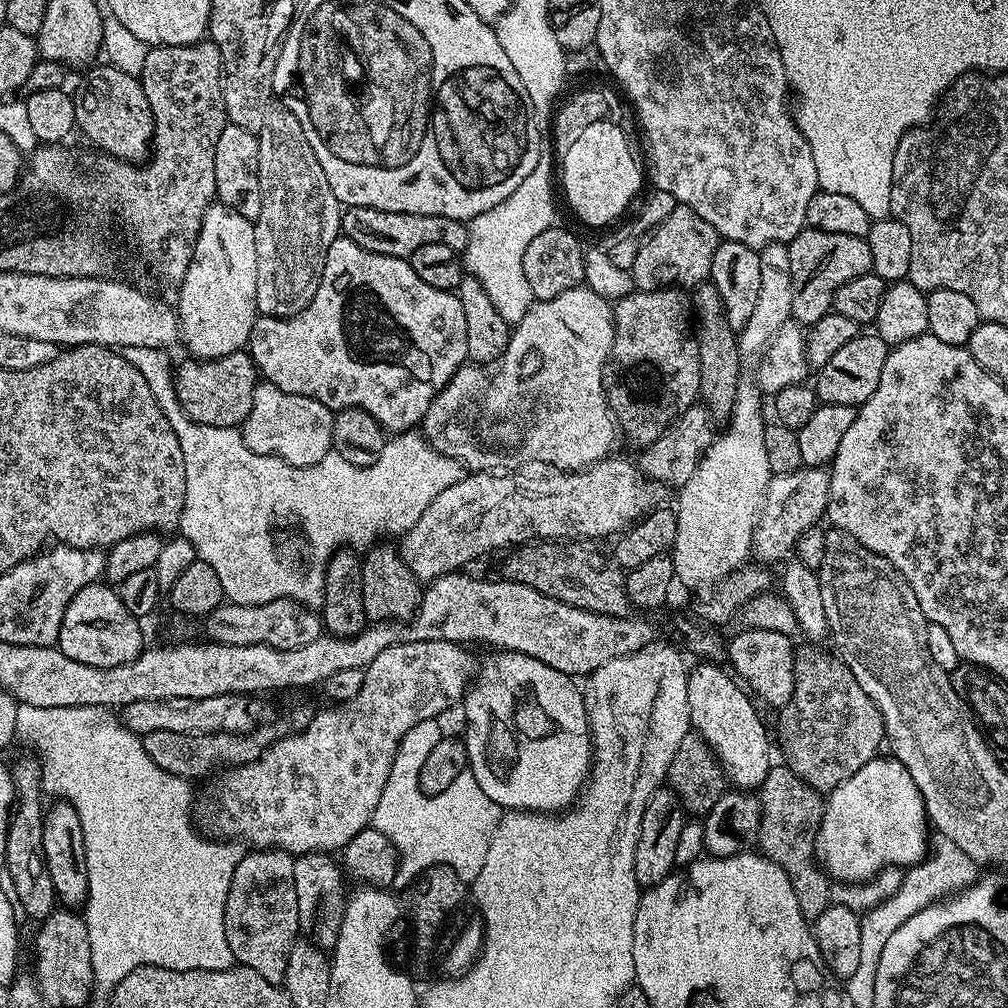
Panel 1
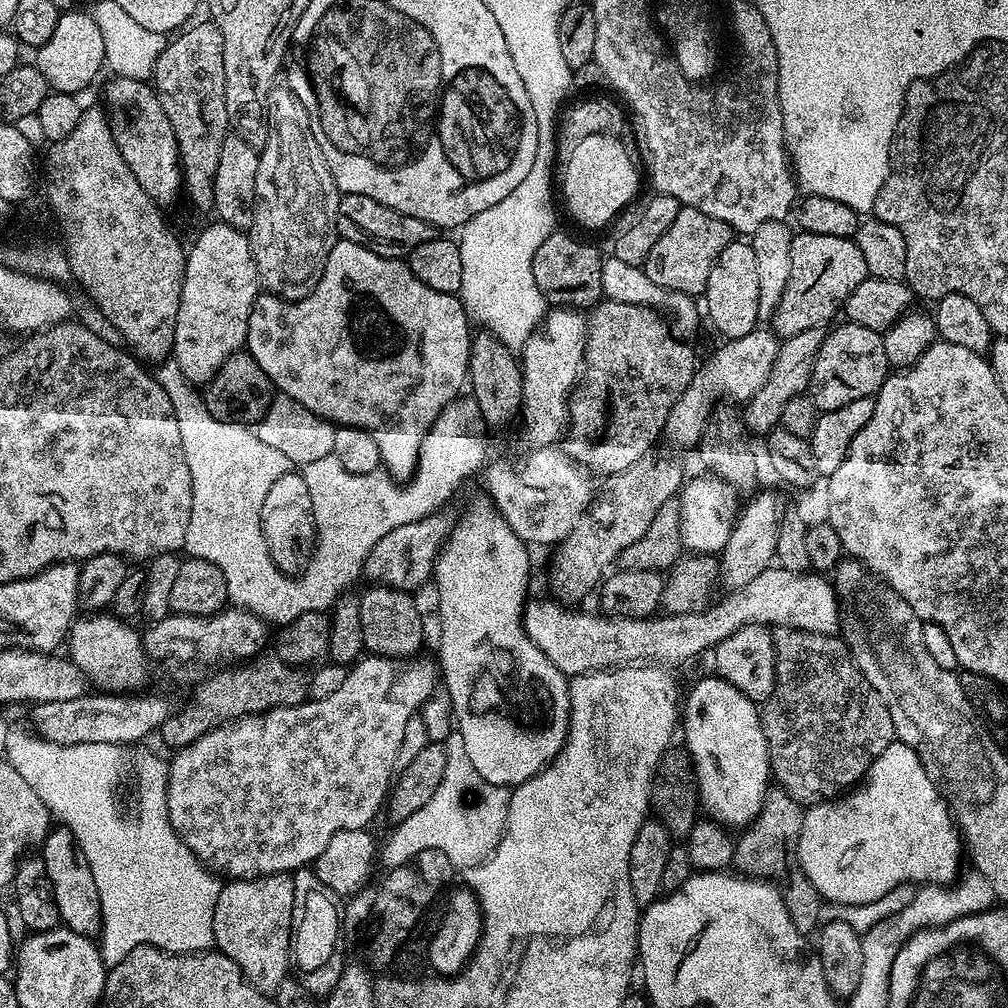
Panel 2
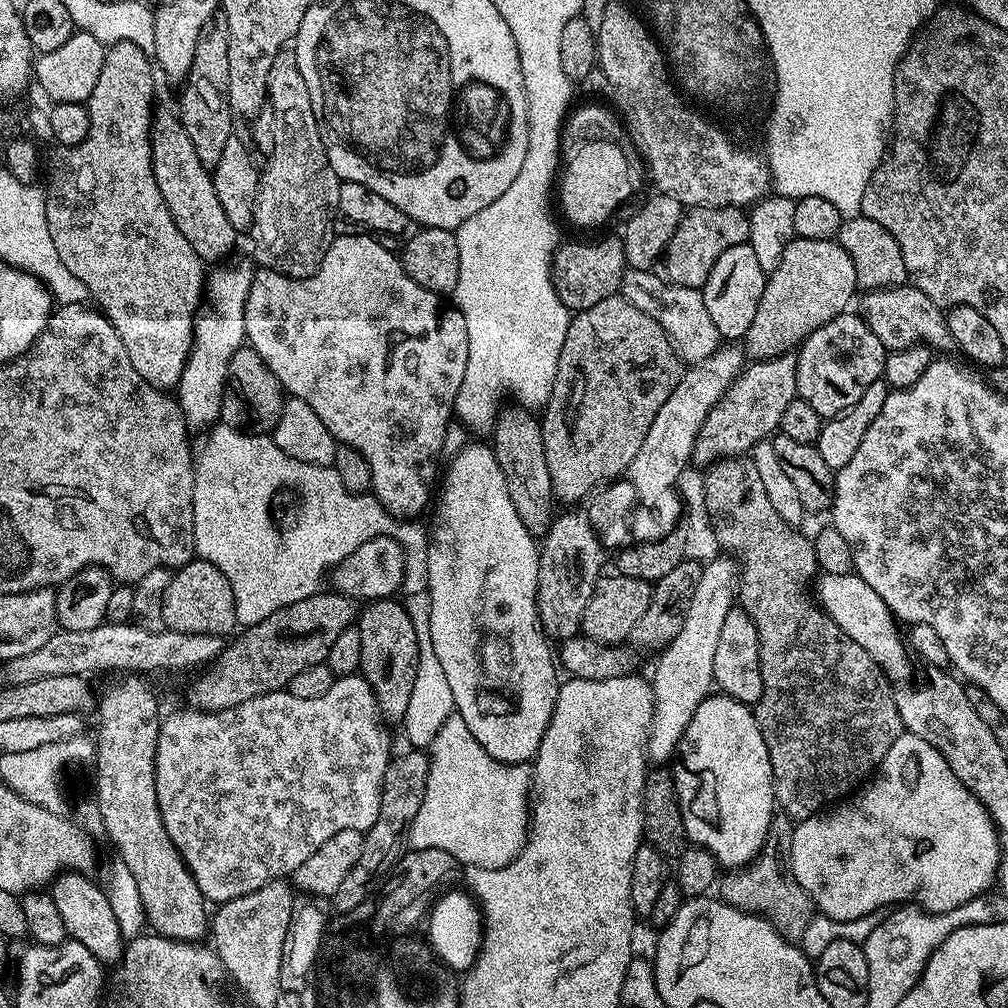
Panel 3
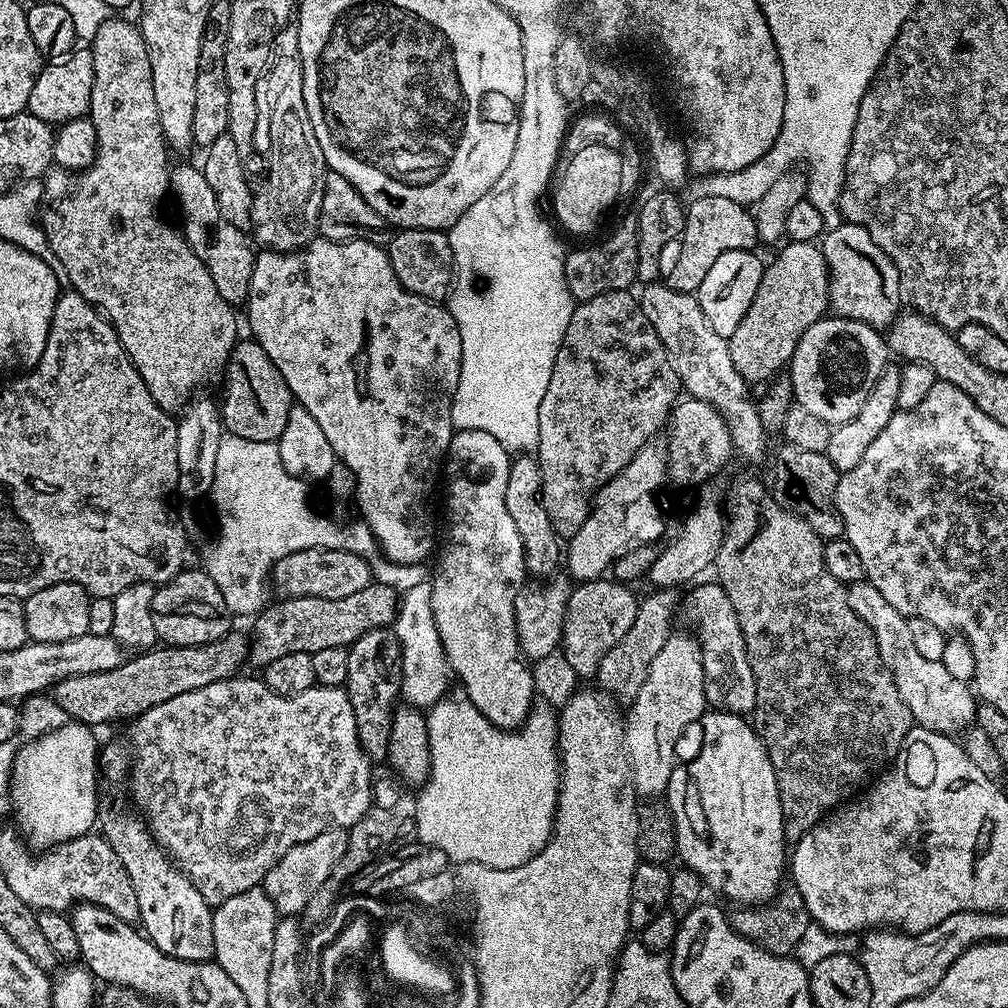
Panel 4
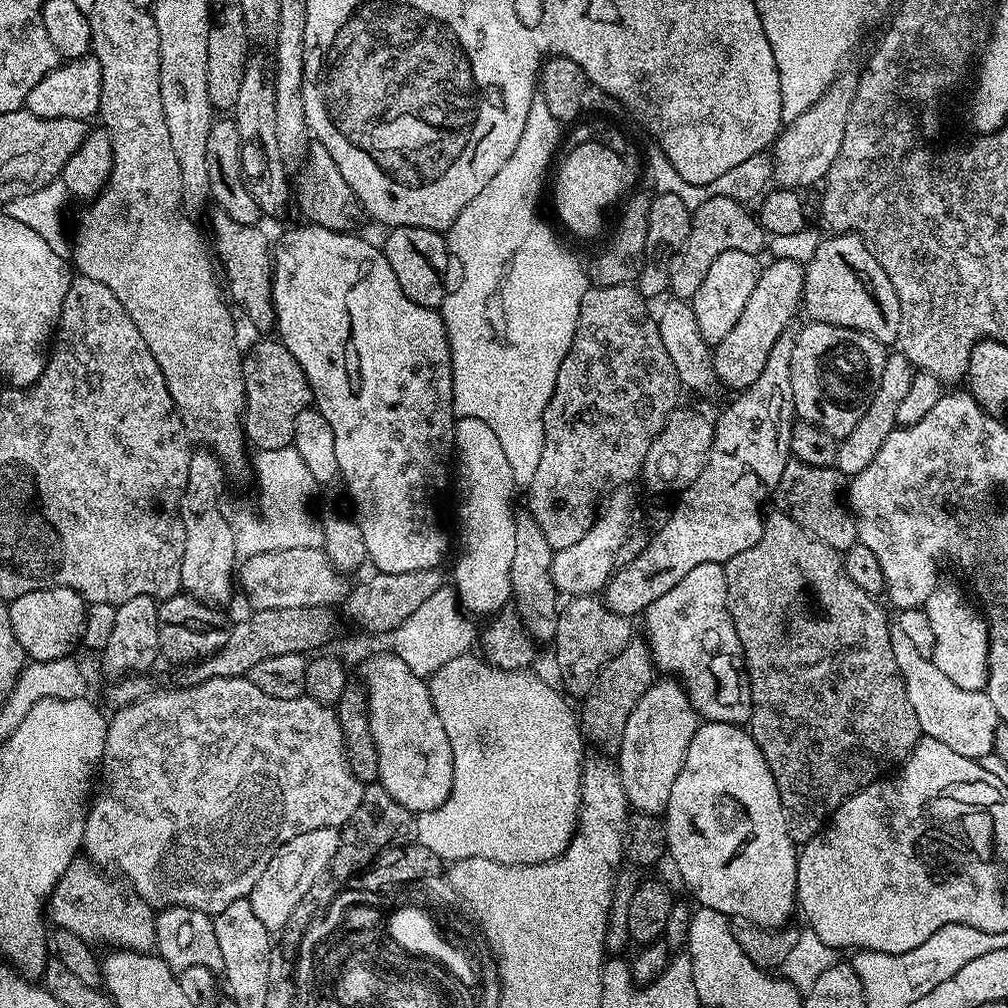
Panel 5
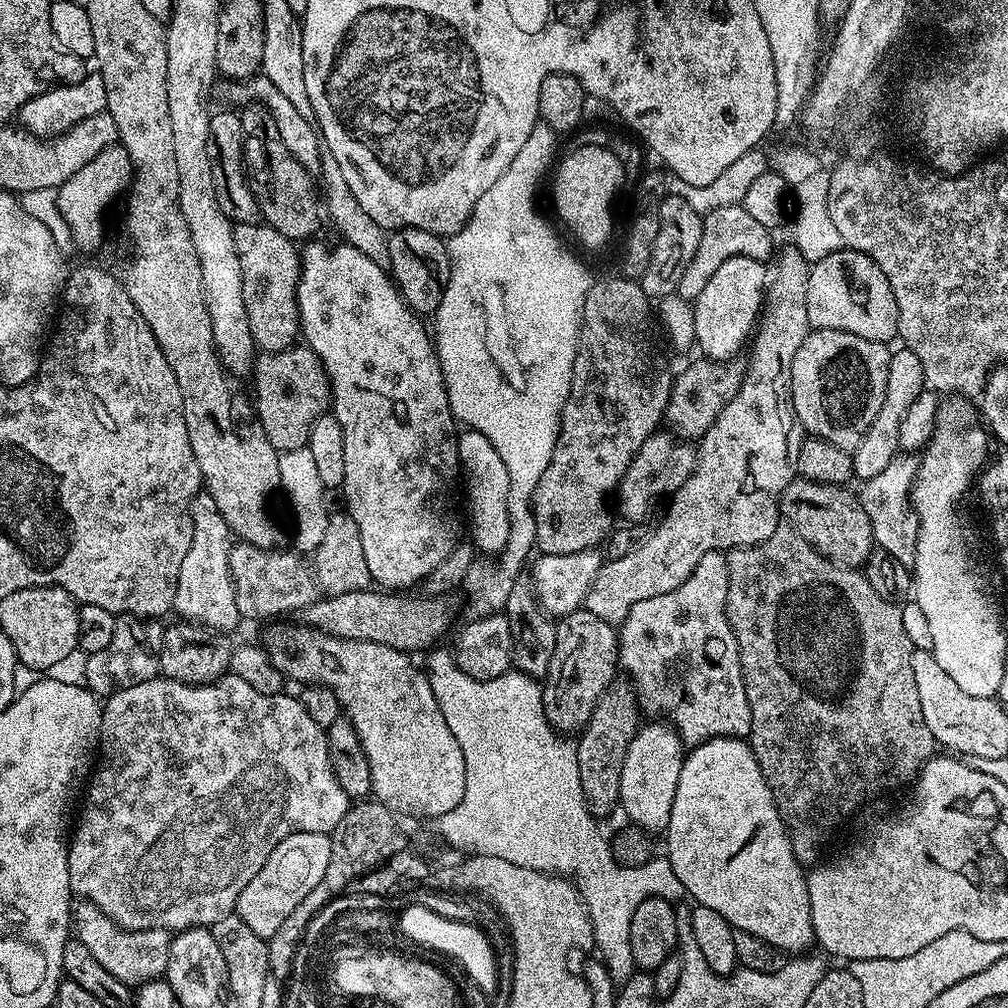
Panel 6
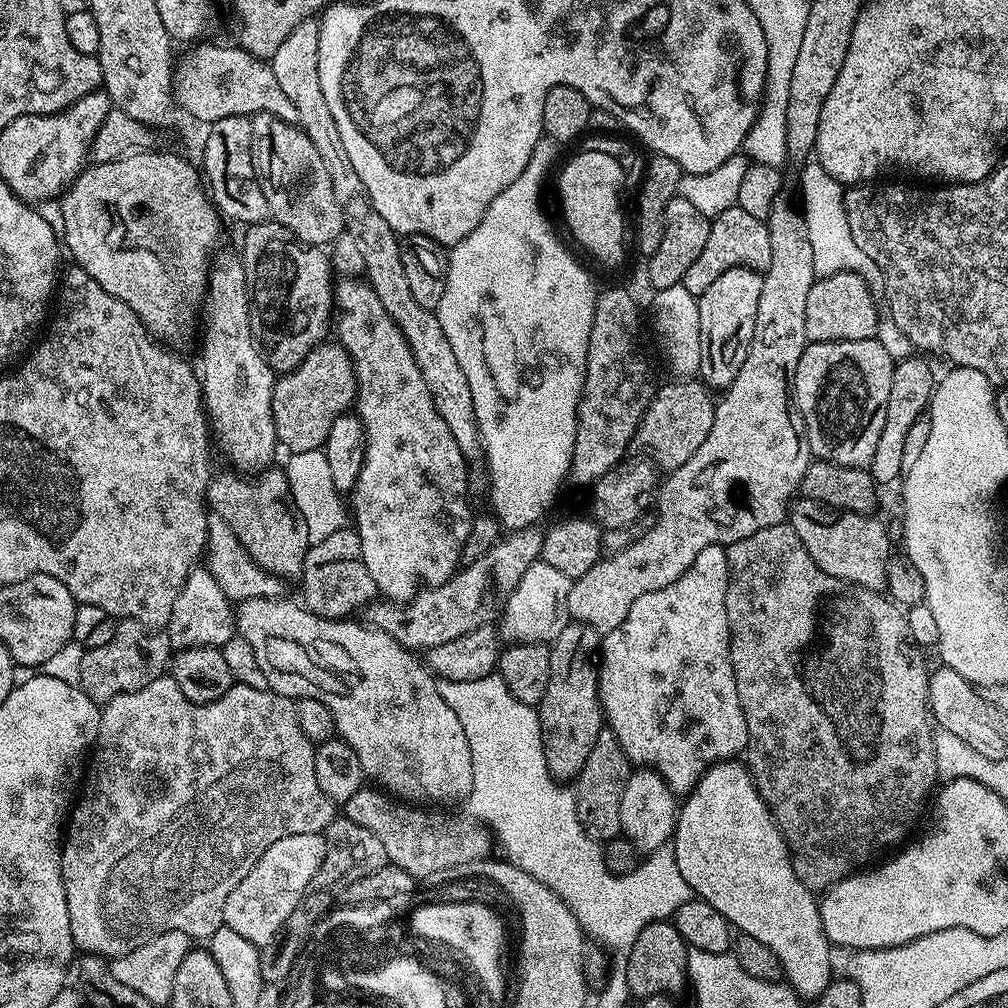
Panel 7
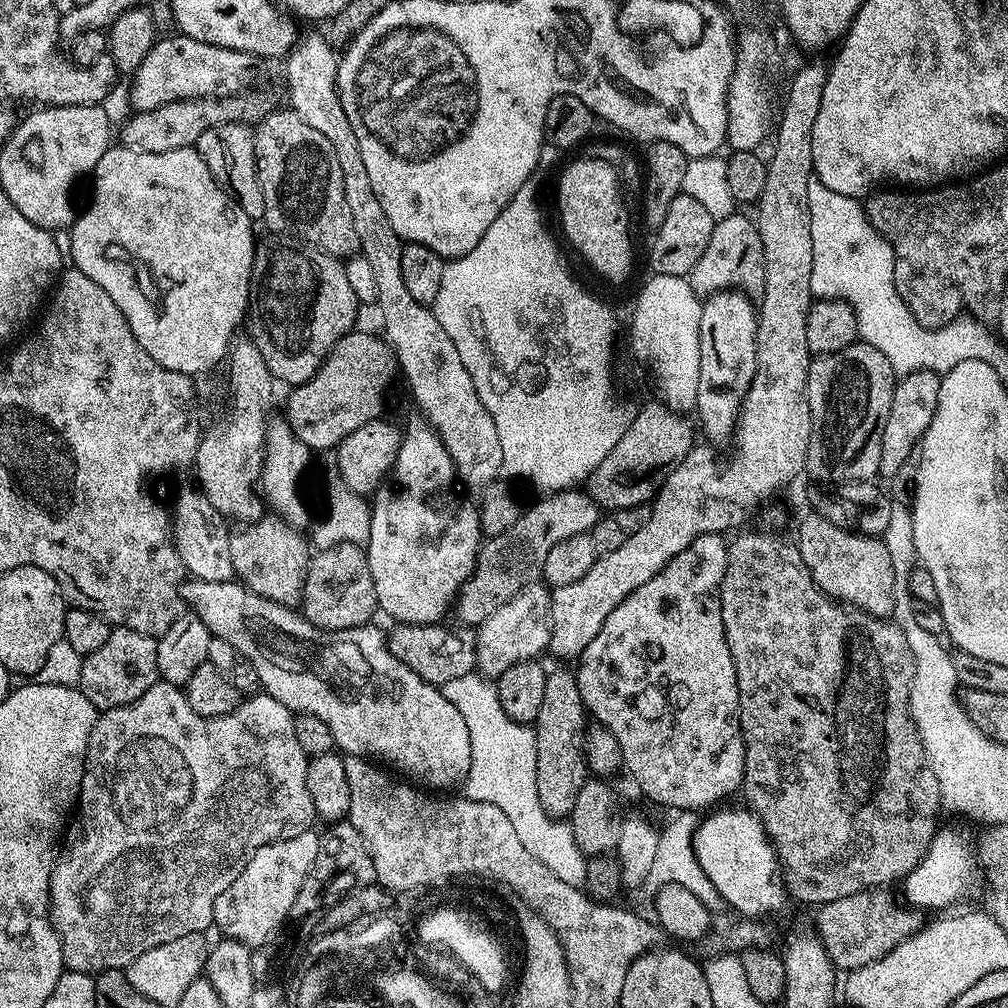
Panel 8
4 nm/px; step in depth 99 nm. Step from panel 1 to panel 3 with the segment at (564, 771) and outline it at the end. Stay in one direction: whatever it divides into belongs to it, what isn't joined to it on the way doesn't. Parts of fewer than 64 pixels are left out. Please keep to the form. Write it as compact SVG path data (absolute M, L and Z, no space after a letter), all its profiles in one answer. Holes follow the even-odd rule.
M472 442L465 443L464 447L459 452L451 457L452 461L448 464L448 469L443 469L442 480L444 476L444 485L440 488L440 501L436 504L436 517L432 520L432 532L430 528L430 535L426 540L426 555L428 558L429 576L427 586L427 596L429 598L429 630L428 636L430 642L433 643L434 652L438 656L439 665L442 666L443 673L446 674L446 682L450 682L450 691L453 695L453 702L455 704L455 711L458 713L459 719L470 730L470 734L474 734L474 738L482 746L482 750L486 750L486 754L490 754L490 758L494 758L499 764L522 764L527 765L529 761L535 757L538 746L542 742L542 734L546 734L546 726L550 726L550 718L554 714L554 702L558 698L558 690L562 683L561 677L556 677L556 668L558 672L558 664L554 659L554 652L548 649L549 641L546 639L537 619L536 619L536 586L538 580L538 566L540 565L540 549L538 547L537 537L531 536L529 532L524 531L522 522L518 518L518 514L514 510L514 506L510 502L510 494L506 494L506 482L502 474L502 466L498 466L498 458L493 454L491 447L487 443L472 444Z

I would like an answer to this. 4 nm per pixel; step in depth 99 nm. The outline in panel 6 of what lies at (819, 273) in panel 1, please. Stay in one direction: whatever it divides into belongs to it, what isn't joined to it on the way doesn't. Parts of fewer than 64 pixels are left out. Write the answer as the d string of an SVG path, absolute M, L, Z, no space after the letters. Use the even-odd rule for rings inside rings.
M699 358L675 373L670 390L670 402L666 413L666 424L679 439L689 442L699 441L701 436L714 426L718 414L730 406L730 398L738 394L744 381L745 361L740 358L721 360Z

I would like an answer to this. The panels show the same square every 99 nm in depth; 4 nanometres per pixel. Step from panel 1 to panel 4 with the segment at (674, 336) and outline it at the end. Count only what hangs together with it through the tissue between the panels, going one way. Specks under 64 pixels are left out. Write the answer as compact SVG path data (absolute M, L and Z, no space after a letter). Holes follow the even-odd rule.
M631 291L607 292L598 294L598 298L581 300L572 309L570 326L566 326L566 334L562 338L562 346L558 350L558 358L554 358L554 370L550 374L550 386L546 386L546 395L542 398L542 406L538 406L538 446L535 455L540 461L542 470L542 490L540 491L540 501L546 510L546 518L550 518L550 526L562 538L571 538L582 530L582 522L586 522L588 513L592 507L592 497L596 495L602 485L610 483L627 464L646 446L655 436L660 427L663 429L669 423L672 410L678 403L682 387L678 374L675 373L670 364L670 358L664 349L658 334L655 333L654 326L650 324L648 318L640 308L640 301L635 295L631 296Z

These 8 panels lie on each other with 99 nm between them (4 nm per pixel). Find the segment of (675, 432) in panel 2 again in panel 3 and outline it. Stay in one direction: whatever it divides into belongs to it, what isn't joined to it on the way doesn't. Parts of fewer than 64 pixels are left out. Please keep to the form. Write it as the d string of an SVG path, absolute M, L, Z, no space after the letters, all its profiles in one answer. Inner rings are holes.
M721 346L704 361L681 371L678 386L670 390L670 398L666 398L658 414L654 414L654 422L650 422L650 430L646 430L642 447L638 454L634 454L634 462L630 462L627 472L609 483L605 492L597 491L591 497L592 505L586 519L605 549L619 550L629 544L650 542L677 531L680 500L676 497L675 484L679 482L684 467L689 467L694 442L708 412L736 383L736 377L745 367L746 356L739 347Z

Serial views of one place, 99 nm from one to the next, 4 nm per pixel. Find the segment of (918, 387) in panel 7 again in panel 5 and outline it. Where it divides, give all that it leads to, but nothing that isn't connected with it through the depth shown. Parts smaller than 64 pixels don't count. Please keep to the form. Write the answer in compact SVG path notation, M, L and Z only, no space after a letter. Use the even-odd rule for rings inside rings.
M892 350L884 357L882 366L882 378L878 378L878 386L874 390L874 398L870 406L866 406L866 414L862 414L858 426L850 430L838 443L838 458L835 462L835 468L845 476L851 478L862 474L870 462L878 455L878 450L882 450L882 442L890 438L890 434L898 427L896 419L898 418L898 405L903 401L907 391L910 390L910 382L916 377L911 362L899 350Z

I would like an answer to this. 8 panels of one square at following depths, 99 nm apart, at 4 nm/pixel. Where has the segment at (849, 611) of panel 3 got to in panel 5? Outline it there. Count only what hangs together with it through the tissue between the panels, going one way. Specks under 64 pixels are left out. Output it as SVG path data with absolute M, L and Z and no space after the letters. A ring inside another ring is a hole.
M895 627L892 628L892 649L894 662L898 662L898 670L906 686L906 698L910 698L914 714L918 714L921 733L943 742L945 746L950 746L950 750L971 760L980 761L984 756L993 755L998 717L987 691L975 692L954 686L954 682L950 682L950 678L946 678L946 674L938 670L935 660L918 654L918 650L914 650L914 646L907 640L906 634Z

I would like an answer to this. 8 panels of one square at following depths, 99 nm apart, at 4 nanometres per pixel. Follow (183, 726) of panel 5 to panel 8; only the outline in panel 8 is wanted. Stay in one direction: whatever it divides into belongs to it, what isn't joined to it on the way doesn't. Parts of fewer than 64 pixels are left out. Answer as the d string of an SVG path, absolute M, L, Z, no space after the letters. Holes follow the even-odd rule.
M158 682L154 686L150 686L150 690L146 690L146 694L142 694L142 698L138 698L133 704L101 711L96 717L96 725L90 734L88 753L84 759L84 777L80 783L78 807L75 809L70 823L67 825L66 835L62 840L63 847L59 849L56 864L52 867L52 877L50 878L50 886L48 887L50 915L52 924L56 927L56 932L62 942L65 965L73 972L87 972L89 974L105 972L111 968L126 970L130 966L130 962L134 962L134 958L146 954L146 950L150 950L154 946L162 946L162 942L174 942L174 938L182 938L182 934L194 934L195 932L201 934L207 933L207 928L211 929L214 924L214 902L218 902L218 894L222 894L222 890L226 890L226 886L230 886L230 882L234 882L234 878L238 878L238 874L242 874L242 866L246 866L246 862L250 862L254 850L258 850L275 840L285 840L291 836L297 836L309 831L313 827L312 820L315 821L317 815L314 810L314 802L310 802L310 790L306 790L306 766L309 759L309 756L302 750L302 746L298 746L298 737L294 735L294 713L286 706L282 706L282 702L278 702L267 694L252 694L247 698L241 699L239 706L230 714L203 716L193 710L187 695L177 685Z

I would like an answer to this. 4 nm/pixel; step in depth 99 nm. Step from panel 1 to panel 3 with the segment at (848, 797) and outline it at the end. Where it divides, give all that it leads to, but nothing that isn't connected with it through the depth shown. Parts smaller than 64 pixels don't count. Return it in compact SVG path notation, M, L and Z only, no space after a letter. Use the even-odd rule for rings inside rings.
M905 730L900 733L894 746L886 750L886 758L882 758L879 768L876 769L871 779L855 795L841 799L835 806L799 821L793 827L792 841L788 851L788 865L792 868L794 878L798 878L798 886L802 886L802 890L806 890L806 894L812 900L815 911L831 919L855 920L871 912L888 910L893 906L904 906L909 902L923 908L926 912L945 912L954 910L954 906L962 906L970 902L970 898L985 895L991 889L988 887L991 884L993 887L997 883L1000 871L1000 834L996 831L996 823L992 820L991 814L984 808L984 803L957 778L954 770L950 770L943 754L934 746L930 746L926 738L918 738L913 732Z

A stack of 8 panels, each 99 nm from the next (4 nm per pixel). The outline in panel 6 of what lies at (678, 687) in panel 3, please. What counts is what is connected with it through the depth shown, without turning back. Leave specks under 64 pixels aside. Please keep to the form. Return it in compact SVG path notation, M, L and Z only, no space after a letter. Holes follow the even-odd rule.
M667 722L648 723L652 724L646 725L645 728L644 725L637 727L636 732L632 735L630 746L626 750L626 762L622 762L622 786L620 787L619 807L622 809L622 812L624 808L625 814L632 819L629 821L631 821L635 827L642 828L649 834L657 834L656 832L663 833L665 829L667 829L668 823L670 822L670 806L674 806L674 790L678 790L678 774L682 774L682 766L684 765L684 757L686 755L686 745L684 741L680 739L679 734L676 733L675 728L673 728L671 724Z

